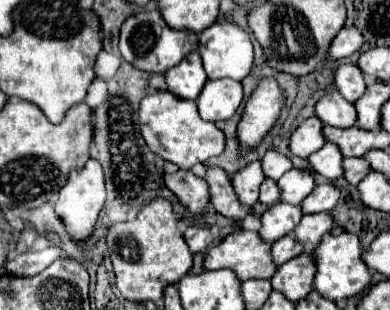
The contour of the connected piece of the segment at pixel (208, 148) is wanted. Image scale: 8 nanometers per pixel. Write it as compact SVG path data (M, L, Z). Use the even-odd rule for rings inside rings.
M157 90L141 100L139 124L151 152L185 170L189 170L193 164L205 164L209 158L219 156L225 148L225 134L213 122L201 120L197 102L177 98L169 90Z

